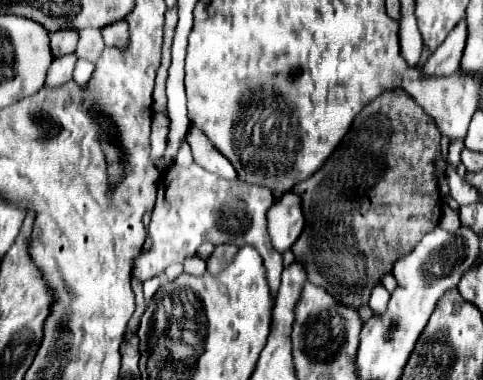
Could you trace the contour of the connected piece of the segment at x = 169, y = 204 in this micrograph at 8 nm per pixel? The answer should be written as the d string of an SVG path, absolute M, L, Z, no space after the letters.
M173 165L159 179L157 185L157 203L149 225L153 249L149 253L141 253L135 259L133 277L145 281L149 277L163 275L165 267L173 263L183 263L183 259L195 255L197 247L205 241L213 245L221 245L221 243L233 243L237 247L251 245L263 257L267 269L267 281L275 297L283 271L283 261L281 255L273 249L267 235L265 213L273 203L275 198L267 187L249 185L239 179L227 181L213 173L207 173L197 165L191 165L187 169Z

